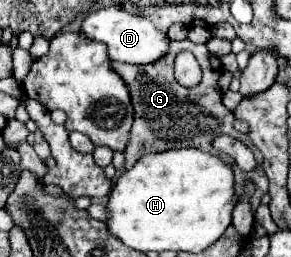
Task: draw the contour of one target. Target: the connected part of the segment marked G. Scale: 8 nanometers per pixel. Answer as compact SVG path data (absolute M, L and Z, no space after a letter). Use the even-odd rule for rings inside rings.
M189 38L169 40L169 52L157 62L145 66L111 62L111 66L127 84L135 110L129 144L125 148L125 168L131 168L147 152L165 152L171 148L199 148L203 152L211 152L211 140L219 134L229 134L249 144L249 140L233 128L235 118L221 102L221 62L207 50L205 44L195 44ZM179 50L191 50L201 66L203 78L193 88L181 86L173 76L173 60Z

